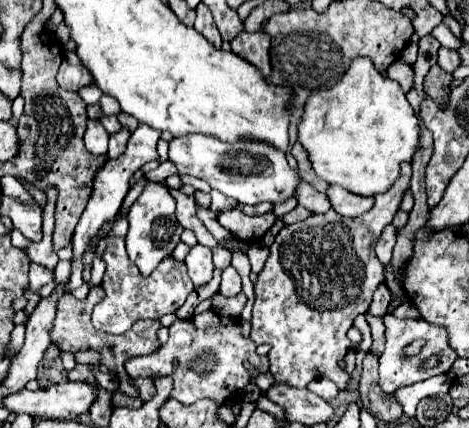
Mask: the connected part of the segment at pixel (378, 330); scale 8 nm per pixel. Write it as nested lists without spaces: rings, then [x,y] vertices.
[[[367,314],[367,320],[369,320],[369,326],[371,326],[371,334],[373,334],[373,346],[371,346],[371,350],[383,352],[383,348],[385,348],[383,320],[381,318],[375,318],[375,316],[369,316],[369,314]]]

